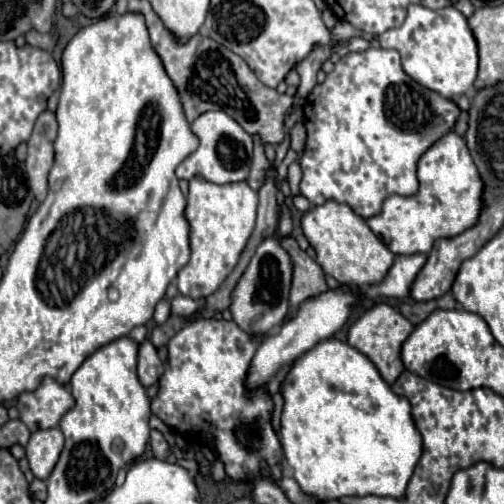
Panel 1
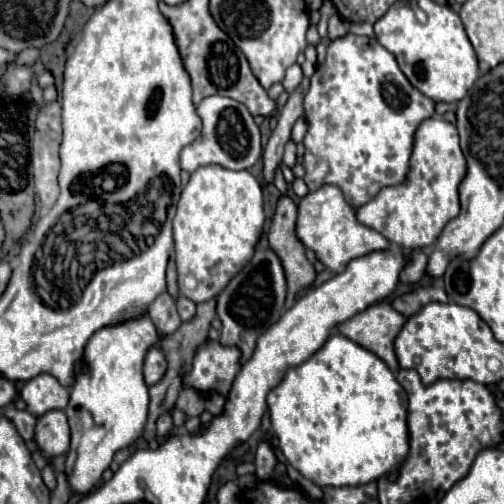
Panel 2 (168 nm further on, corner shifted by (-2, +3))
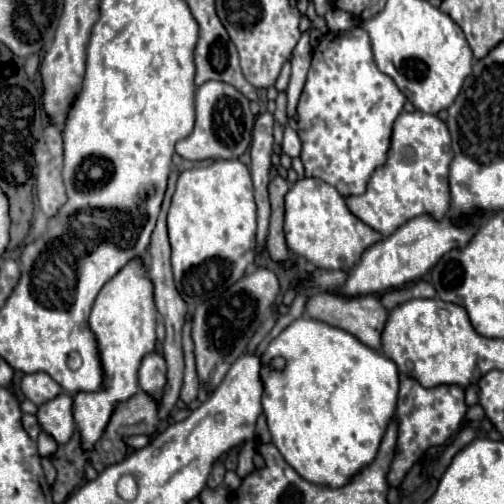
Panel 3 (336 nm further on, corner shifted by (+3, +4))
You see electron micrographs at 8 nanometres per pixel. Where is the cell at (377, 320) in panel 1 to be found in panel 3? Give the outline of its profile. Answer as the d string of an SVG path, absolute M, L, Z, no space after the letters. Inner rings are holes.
M320 292L312 296L306 302L306 316L312 320L322 320L334 328L342 328L362 340L362 344L380 350L380 338L382 338L382 328L388 320L388 310L380 304L376 296L360 296L360 298L344 298L344 296L334 296L330 292Z

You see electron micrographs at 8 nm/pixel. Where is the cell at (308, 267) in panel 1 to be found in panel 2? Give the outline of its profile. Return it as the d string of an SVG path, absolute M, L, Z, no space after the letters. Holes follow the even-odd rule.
M281 195L277 201L275 217L271 229L267 233L269 247L281 259L287 279L287 295L295 297L301 287L307 287L315 279L315 269L305 257L305 247L295 235L297 221L297 205L291 197Z

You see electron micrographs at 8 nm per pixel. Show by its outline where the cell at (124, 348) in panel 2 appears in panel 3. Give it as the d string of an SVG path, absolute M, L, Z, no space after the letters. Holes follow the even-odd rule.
M130 262L124 266L110 282L100 290L92 314L90 328L98 342L100 362L104 370L102 388L96 392L74 394L74 422L80 432L82 450L94 450L96 442L104 436L106 424L110 422L114 410L120 402L126 402L138 394L138 368L144 354L154 350L156 344L156 306L152 298L152 284L146 276L148 268L140 262Z

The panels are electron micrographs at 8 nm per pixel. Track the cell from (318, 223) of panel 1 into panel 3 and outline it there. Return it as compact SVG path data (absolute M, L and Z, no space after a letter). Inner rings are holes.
M300 178L286 194L286 244L288 248L324 270L348 270L362 252L382 236L358 220L346 206L346 200L326 182L316 178Z

